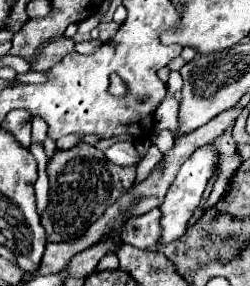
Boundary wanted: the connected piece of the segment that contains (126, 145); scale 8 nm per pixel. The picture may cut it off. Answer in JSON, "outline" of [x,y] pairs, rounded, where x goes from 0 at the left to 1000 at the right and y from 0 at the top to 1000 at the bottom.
{"outline":[[[464,497],[424,524],[424,552],[456,573],[536,573],[560,566],[528,497]]]}

